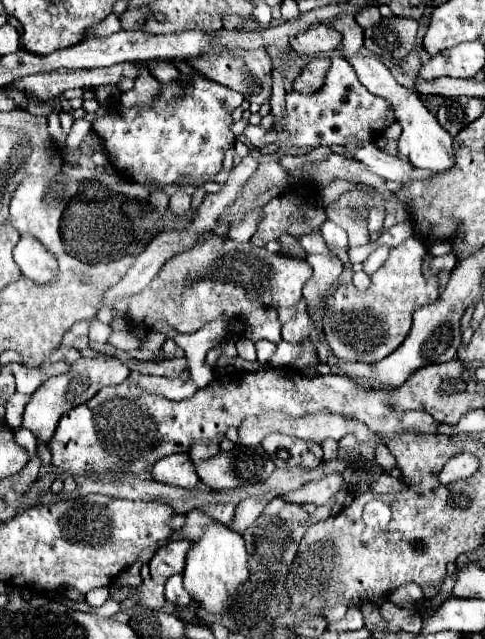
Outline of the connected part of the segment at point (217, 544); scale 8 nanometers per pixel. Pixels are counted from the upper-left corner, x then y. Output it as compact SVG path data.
M211 523L193 549L187 555L187 565L183 571L185 591L207 611L219 615L227 609L227 599L237 593L237 589L249 579L249 563L243 537L221 523Z

